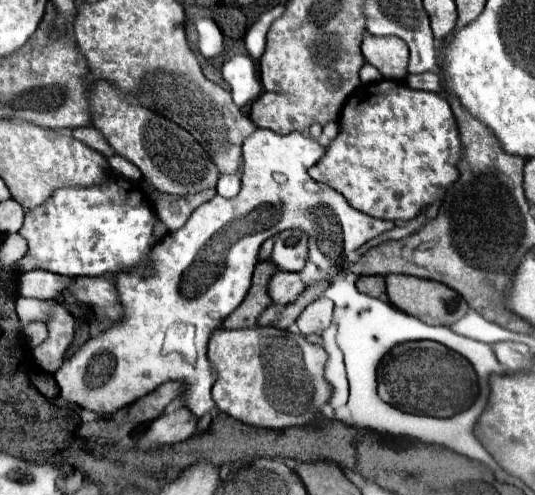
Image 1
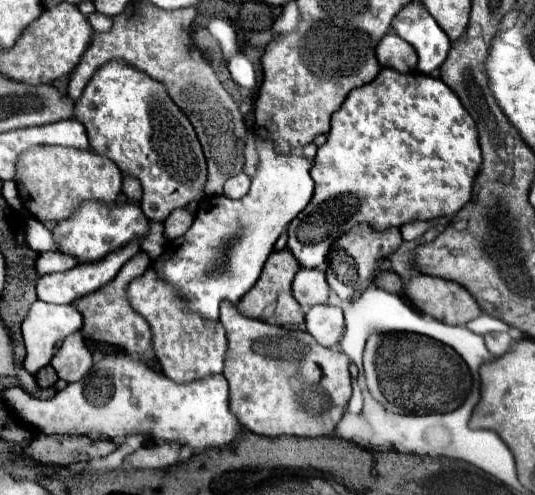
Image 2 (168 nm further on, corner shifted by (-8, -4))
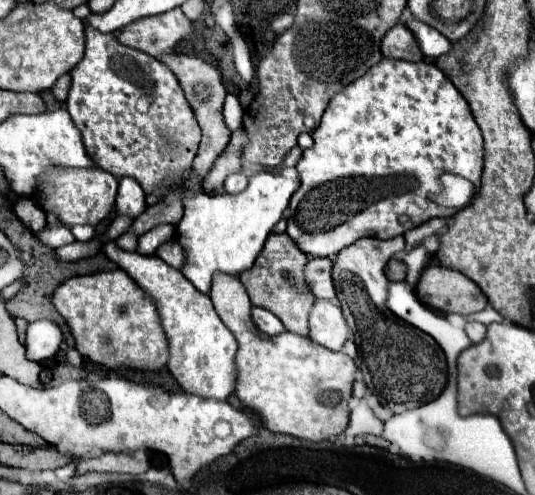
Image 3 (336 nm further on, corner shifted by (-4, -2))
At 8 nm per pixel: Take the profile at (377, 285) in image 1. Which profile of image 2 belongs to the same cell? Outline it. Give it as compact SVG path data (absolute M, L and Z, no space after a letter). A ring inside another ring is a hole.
M382 272L374 278L374 284L382 290L388 290L388 292L394 292L394 294L400 294L402 292L402 280L398 274L394 272Z

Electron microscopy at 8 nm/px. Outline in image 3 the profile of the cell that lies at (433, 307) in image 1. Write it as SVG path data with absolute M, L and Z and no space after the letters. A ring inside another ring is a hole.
M430 264L422 272L416 292L426 306L444 314L458 312L468 316L488 306L488 298L476 282L462 272L444 268L440 264Z

